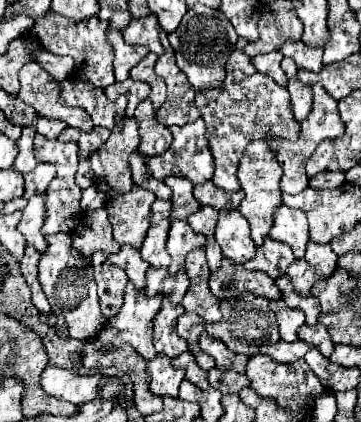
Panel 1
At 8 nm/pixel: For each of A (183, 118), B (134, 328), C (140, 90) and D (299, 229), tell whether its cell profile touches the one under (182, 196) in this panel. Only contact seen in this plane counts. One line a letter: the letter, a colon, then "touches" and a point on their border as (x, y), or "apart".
A: apart
B: apart
C: apart
D: apart

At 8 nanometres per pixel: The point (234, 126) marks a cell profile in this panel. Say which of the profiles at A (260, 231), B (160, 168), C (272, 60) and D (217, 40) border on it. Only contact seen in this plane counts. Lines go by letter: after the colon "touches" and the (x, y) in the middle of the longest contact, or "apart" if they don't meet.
A: touches (241, 158)
B: touches (209, 146)
C: touches (271, 78)
D: touches (213, 86)

